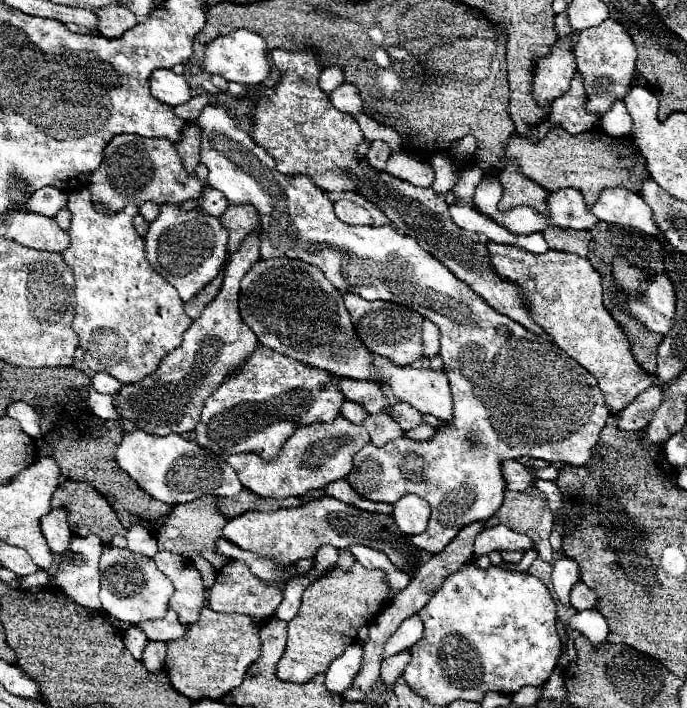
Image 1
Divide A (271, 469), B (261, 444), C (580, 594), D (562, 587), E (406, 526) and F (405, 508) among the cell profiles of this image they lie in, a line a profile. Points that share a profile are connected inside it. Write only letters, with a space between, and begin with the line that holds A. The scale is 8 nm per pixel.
A
B
C
D
E F

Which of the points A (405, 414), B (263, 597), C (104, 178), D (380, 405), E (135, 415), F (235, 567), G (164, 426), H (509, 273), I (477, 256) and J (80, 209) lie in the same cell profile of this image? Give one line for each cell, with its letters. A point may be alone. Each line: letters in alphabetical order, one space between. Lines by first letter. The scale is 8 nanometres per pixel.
A
B F
C
D
E G
H
I
J

